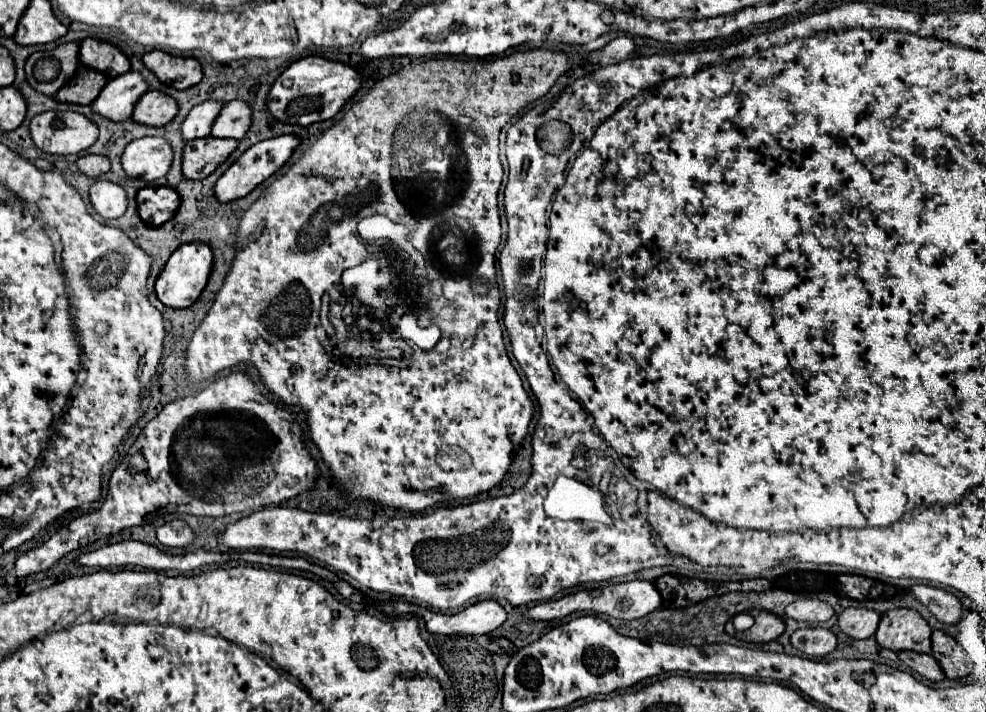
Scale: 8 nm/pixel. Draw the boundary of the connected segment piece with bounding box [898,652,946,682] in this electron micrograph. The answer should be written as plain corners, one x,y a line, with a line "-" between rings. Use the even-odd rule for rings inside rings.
898,652
900,660
912,668
914,672
922,674
924,678
928,680
934,680
934,682
940,682
946,678
946,674
942,672
940,664
934,660
932,654
920,654
920,652

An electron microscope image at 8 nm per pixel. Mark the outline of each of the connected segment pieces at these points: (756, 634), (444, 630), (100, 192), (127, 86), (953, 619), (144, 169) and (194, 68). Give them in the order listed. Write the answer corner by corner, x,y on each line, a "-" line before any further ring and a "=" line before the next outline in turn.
750,610
750,616
754,616
754,626
746,632
742,632
742,640
746,642
770,642
776,640
784,632
784,620
778,618
772,612
766,610
=
482,600
458,614
426,610
422,618
434,634
488,634
506,620
506,612
496,600
=
98,180
90,188
90,200
92,200
96,212
108,220
120,218
128,208
128,198
126,198
124,188
116,182
108,182
108,180
=
128,70
126,74
112,78
102,88
100,96
92,102
92,108
108,120
128,120
132,116
134,104
144,92
148,92
148,82
142,78
140,72
=
916,584
912,586
912,594
918,602
922,602
940,622
944,624
958,624
962,618
962,604
960,600
942,588
=
146,136
130,142
122,154
122,166
128,176
152,182
162,178
174,160
172,146
166,138
=
152,50
144,54
144,64
160,78
160,82
170,84
176,90
190,88
202,80
202,68
196,58
184,58
184,56
170,56
168,52

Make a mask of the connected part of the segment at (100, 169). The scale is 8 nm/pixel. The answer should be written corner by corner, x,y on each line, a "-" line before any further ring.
86,154
86,156
80,156
76,166
86,174
86,176
92,176
92,178
98,178
102,176
104,172
110,170
110,160
102,154

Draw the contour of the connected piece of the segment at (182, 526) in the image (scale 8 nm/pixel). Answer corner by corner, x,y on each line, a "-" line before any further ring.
170,520
156,528
156,536
166,548
186,548
194,540
194,532
182,520

